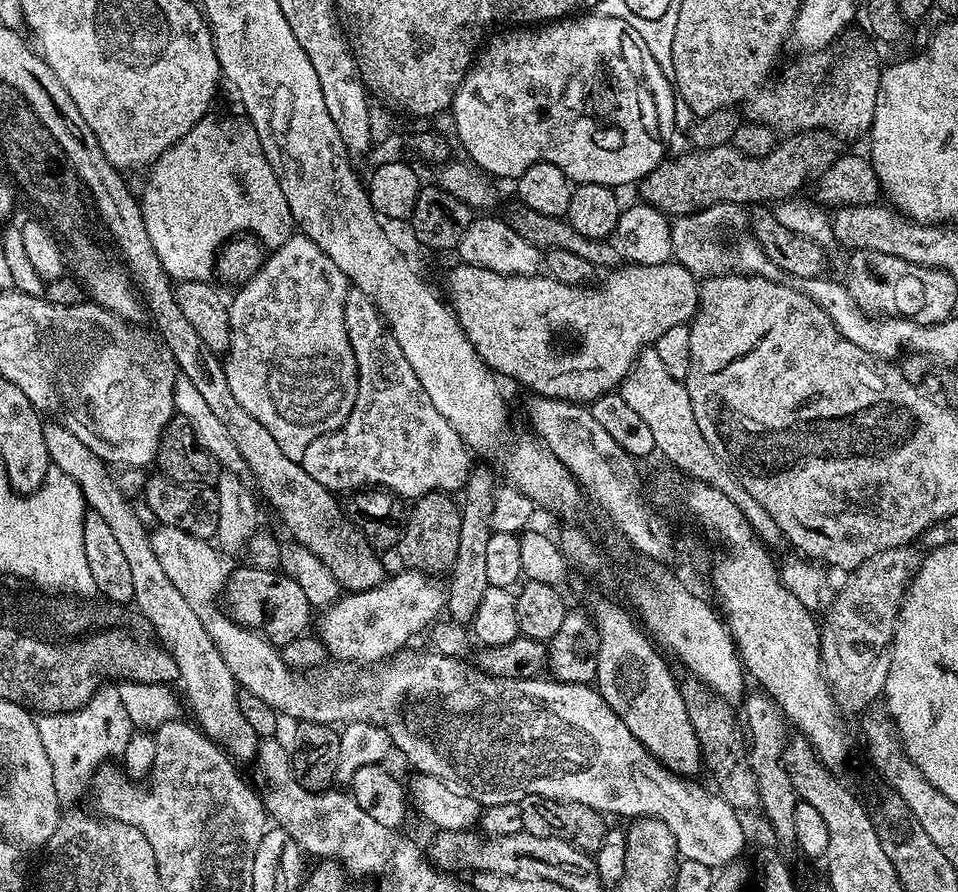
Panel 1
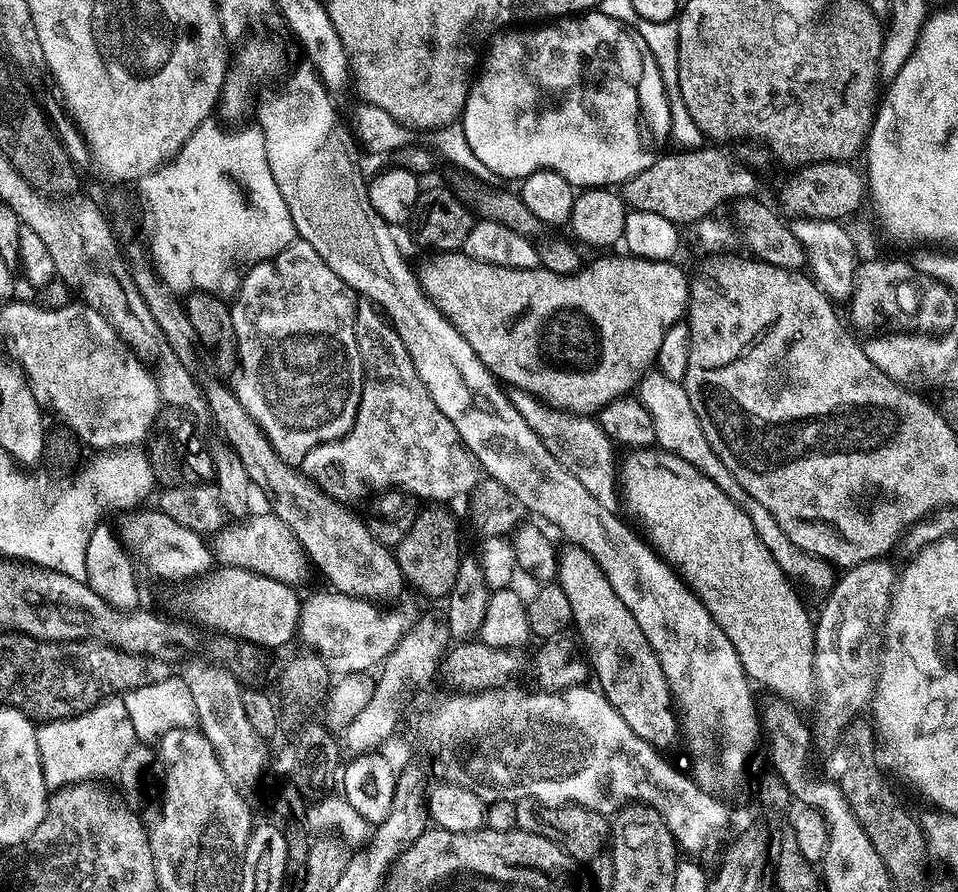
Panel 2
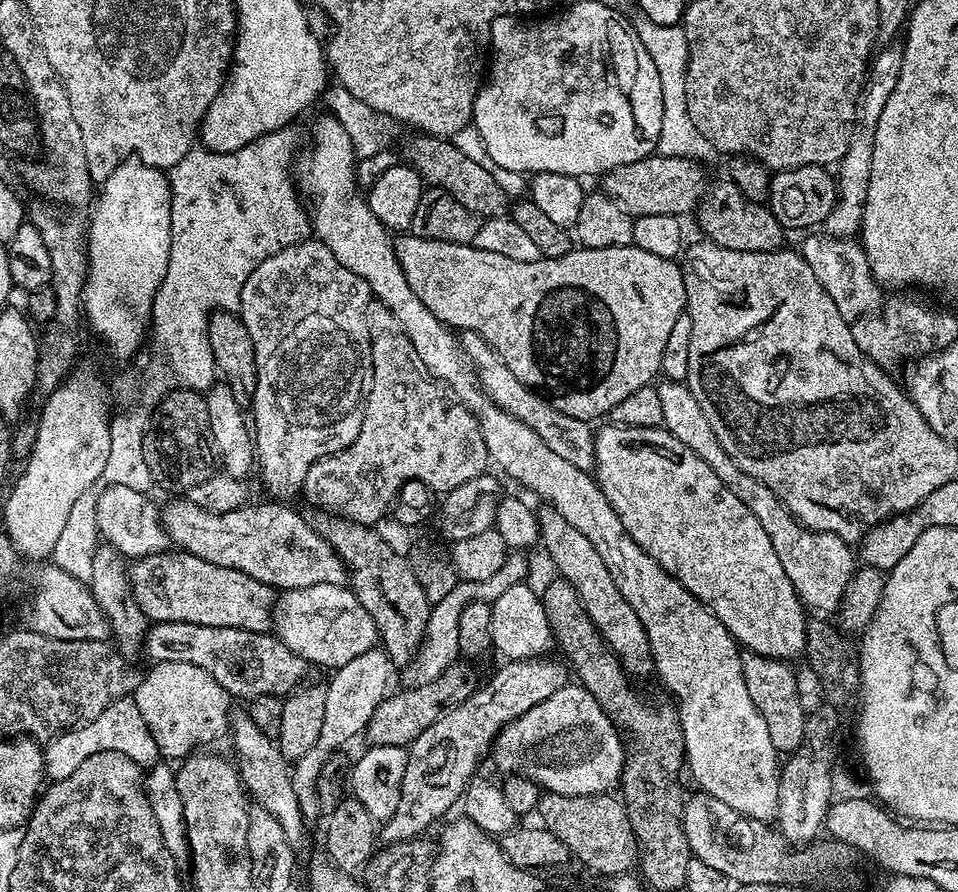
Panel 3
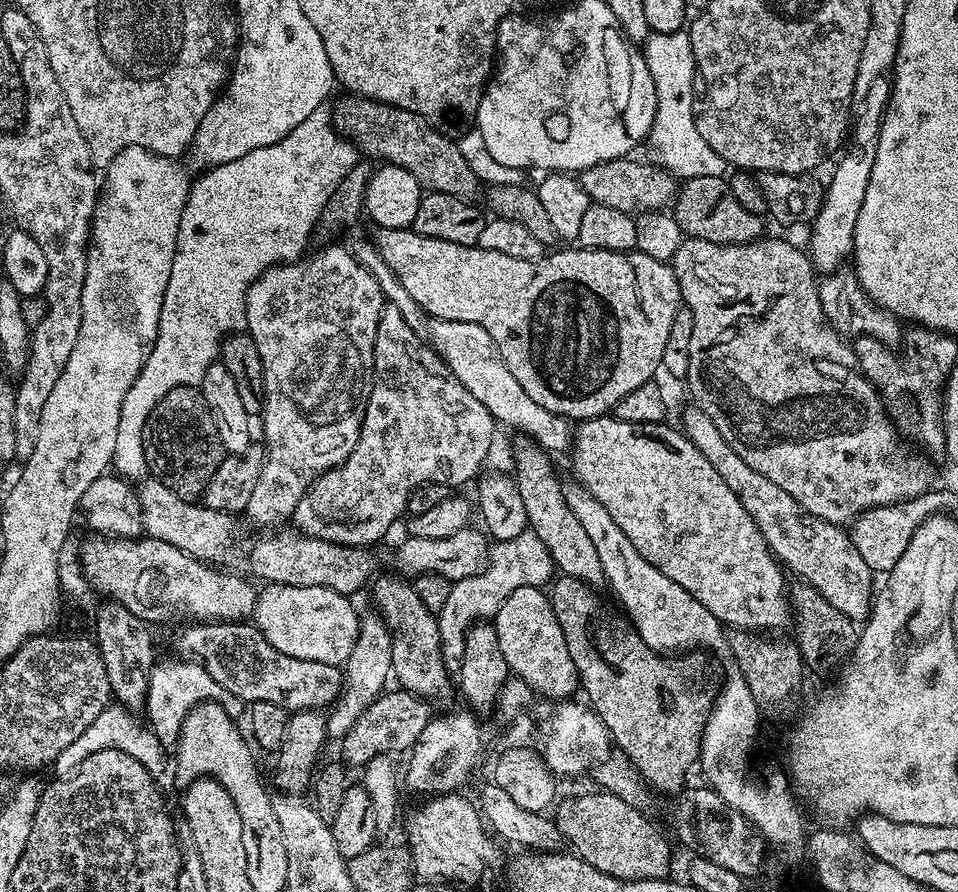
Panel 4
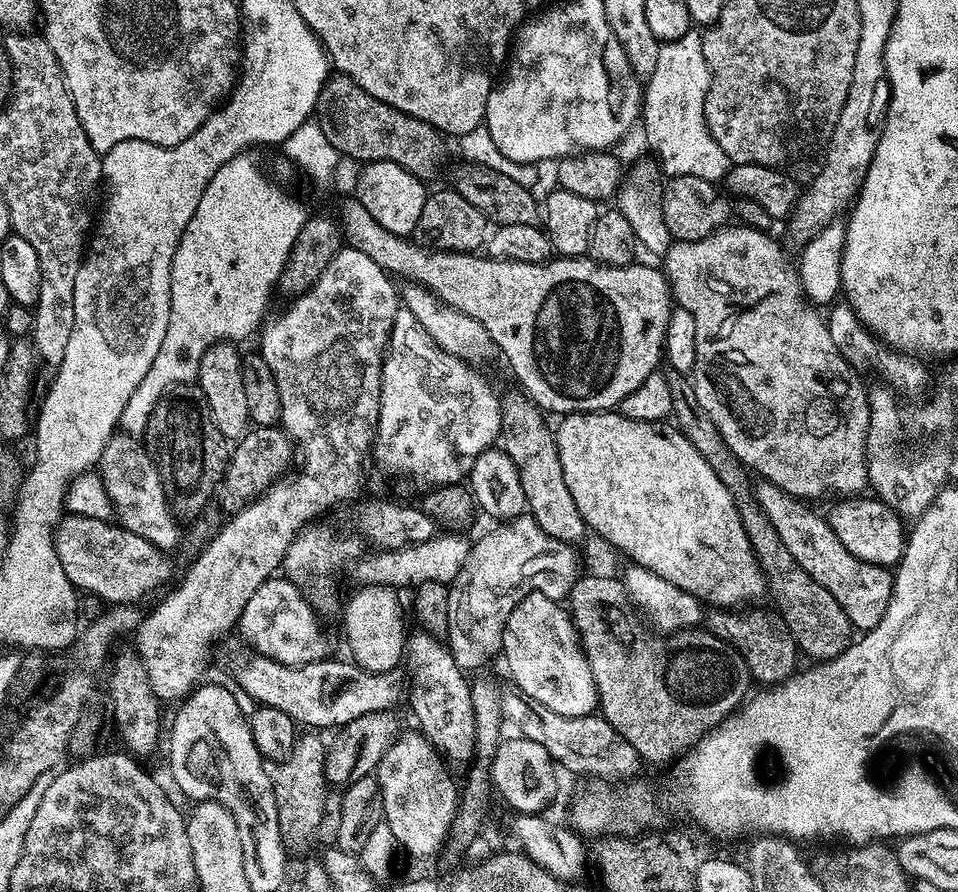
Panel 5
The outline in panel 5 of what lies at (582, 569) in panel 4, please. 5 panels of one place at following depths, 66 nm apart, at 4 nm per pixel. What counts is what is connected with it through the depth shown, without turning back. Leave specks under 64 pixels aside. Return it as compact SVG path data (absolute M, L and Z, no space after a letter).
M512 400L503 405L500 413L499 443L518 470L527 514L532 516L552 542L572 546L575 540L580 542L585 539L586 525L582 514L578 514L578 506L574 506L574 498L570 498L566 478L562 478L562 462L558 458L556 437L553 429L544 425L545 417L541 409L520 400Z

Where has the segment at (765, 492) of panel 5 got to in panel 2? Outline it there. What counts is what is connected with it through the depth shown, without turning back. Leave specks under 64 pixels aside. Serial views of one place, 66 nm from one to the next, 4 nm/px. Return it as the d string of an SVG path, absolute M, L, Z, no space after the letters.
M652 370L640 381L638 398L650 410L656 431L656 444L678 454L680 458L686 458L692 466L713 480L747 514L750 522L754 522L754 530L758 530L758 538L762 538L762 542L766 542L766 550L770 550L770 554L774 554L774 562L778 562L778 566L787 574L789 580L797 585L805 584L806 587L813 588L814 591L821 592L821 594L827 593L838 579L837 573L832 573L833 565L824 557L807 552L792 542L786 534L786 530L782 530L782 526L778 526L774 514L770 514L770 510L762 502L758 502L752 497L740 485L738 478L734 478L734 474L725 466L724 460L718 458L718 454L710 446L710 442L702 430L702 422L698 418L698 414L694 414L694 406L690 406L690 398L686 394L683 383L666 378L658 370Z

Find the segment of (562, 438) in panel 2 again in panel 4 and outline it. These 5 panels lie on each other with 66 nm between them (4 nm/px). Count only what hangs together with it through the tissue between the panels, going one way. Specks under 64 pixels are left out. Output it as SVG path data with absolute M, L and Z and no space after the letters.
M432 320L429 326L433 351L444 361L445 367L455 379L462 382L486 410L490 410L497 423L518 428L530 435L528 437L539 447L552 454L567 451L571 447L574 432L568 418L539 406L538 402L522 389L518 378L511 373L505 359L502 358L498 344L482 326L453 320Z

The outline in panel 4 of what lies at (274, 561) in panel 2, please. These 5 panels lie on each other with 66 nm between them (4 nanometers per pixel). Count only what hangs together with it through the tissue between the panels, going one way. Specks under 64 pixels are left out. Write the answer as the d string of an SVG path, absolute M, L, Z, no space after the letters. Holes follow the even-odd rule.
M148 478L139 485L138 499L142 513L142 528L153 540L170 542L170 546L178 546L195 560L216 562L232 548L236 540L235 515L227 512L215 512L204 507L203 503L183 500L174 494L162 480ZM288 526L281 527L277 532L280 532L277 536L264 536L254 541L248 552L248 568L257 581L290 586L322 586L352 598L359 588L367 589L373 577L381 571L379 558L368 552L372 550L367 547L332 544L303 536Z

